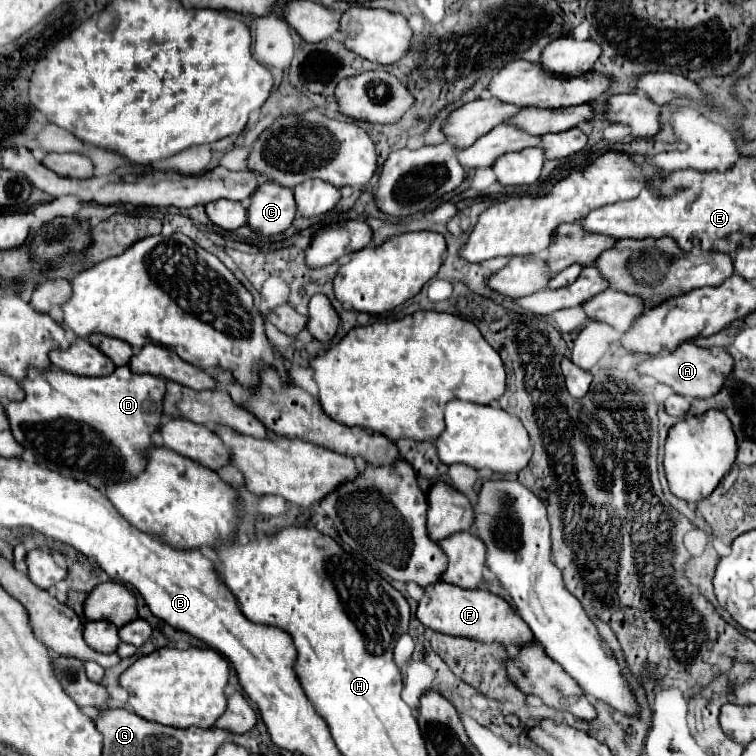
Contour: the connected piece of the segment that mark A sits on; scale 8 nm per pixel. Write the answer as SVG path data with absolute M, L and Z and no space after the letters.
M683 343L675 351L659 353L639 365L641 375L655 377L657 381L671 385L675 393L687 397L687 399L699 399L699 397L713 397L721 391L721 385L725 383L725 377L733 371L733 357L725 349L713 355L705 347L697 347L695 343Z

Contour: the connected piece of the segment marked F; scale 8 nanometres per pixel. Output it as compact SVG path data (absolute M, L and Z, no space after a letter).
M437 581L437 585L429 585L425 589L425 595L417 607L417 619L433 631L441 631L453 637L469 637L481 643L501 643L505 647L507 645L521 647L535 641L529 625L525 625L525 621L503 597L483 589L461 589L445 581Z

